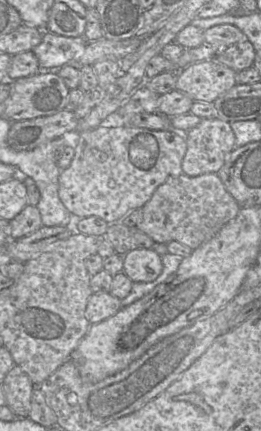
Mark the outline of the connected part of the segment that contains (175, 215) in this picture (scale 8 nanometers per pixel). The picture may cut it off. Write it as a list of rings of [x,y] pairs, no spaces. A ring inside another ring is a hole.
[[[217,173],[195,177],[181,174],[168,177],[141,208],[143,217],[136,228],[157,243],[168,244],[177,241],[196,249],[212,237],[229,221],[234,219],[241,207],[226,190]]]

